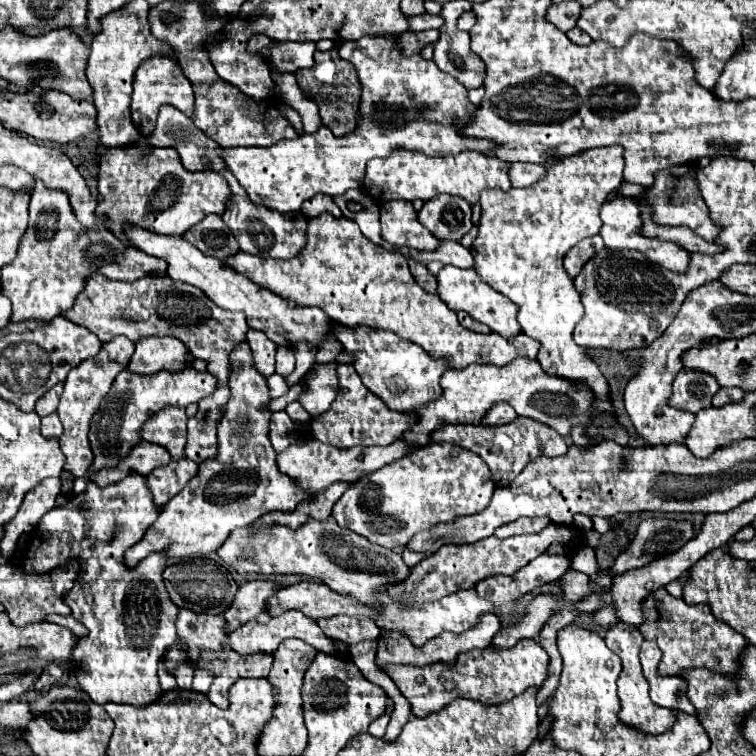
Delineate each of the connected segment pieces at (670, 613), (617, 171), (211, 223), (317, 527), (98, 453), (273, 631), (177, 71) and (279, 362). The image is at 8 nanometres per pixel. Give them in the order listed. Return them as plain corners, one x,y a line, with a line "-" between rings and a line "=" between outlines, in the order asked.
660,587
642,601
642,613
644,621
638,625
638,631
644,639
654,641
662,651
662,661
658,665
660,675
678,675
690,667
704,667
720,675
734,675
738,671
748,639
716,619
708,605
688,605
682,597
676,599
=
594,147
560,159
550,155
544,167
546,175
530,187
484,191
480,195
480,231
470,251
478,275
520,307
518,323
522,333
542,345
538,351
542,369
552,375
584,381
598,395
598,407
602,407
602,411
614,411
606,377
586,355
586,349
578,347
572,339
572,331
582,319
584,307
562,261
578,241
600,231
602,221
598,207
606,201
606,195
624,181
622,147
=
206,215
206,219
188,229
182,237
198,247
204,255
216,257
220,261
226,259
226,255
234,255
238,251
238,243
232,231
222,223
218,215
=
332,515
326,521
308,519
298,529
272,525
252,531
250,525
242,527
238,531
232,531
226,543
220,547
220,559
228,561
228,565
236,565
242,561
254,563
258,569
256,573
262,577
272,573
308,575
326,583
330,589
342,595
354,595
368,607
374,607
376,587
402,581
410,571
410,567
398,553
370,543
366,537
356,535
350,529
342,529
=
188,351
188,363
182,371
158,371
154,375
138,375
130,369
124,369
116,375
108,395
102,399
100,409
92,417
90,425
90,447
94,453
94,463
90,465
88,473
96,475
102,469
116,467
124,457
130,455
130,451
142,441
140,431
144,423
156,415
160,409
174,405
174,407
188,407
190,403
198,403
200,399
212,395
216,391
218,379
208,373
200,373
192,369
192,353
=
264,611
262,615
256,615
250,623
244,623
244,625
240,625
238,629
234,629
234,631
230,633
230,647
234,647
234,651
238,651
238,653
242,653
242,655
246,655
248,651
274,653
274,649
276,649
284,639
288,639
288,637
298,637
298,639
302,639
304,643
312,645
312,647
318,649
318,651
326,651
328,655
330,655
330,653
332,653
332,655
338,655
336,649
334,649
334,645
332,645
332,641
322,633
322,629
316,625
316,621
310,619
310,617
306,617
306,615
302,615
300,611
286,611
286,613
276,615
276,617
270,615
268,611
=
154,55
152,59
146,59
142,63
142,67
136,69
134,75
134,91
132,91
132,121
138,127
138,131
142,135
148,135
154,129
156,123
156,115
162,103
174,105
178,107
182,113
186,113
188,117
192,117
194,111
194,95
192,95
192,85
186,79
186,75
182,73
180,65
176,59
172,57
162,57
162,55
=
278,347
278,353
276,353
276,373
288,377
292,371
294,371
294,351
290,347

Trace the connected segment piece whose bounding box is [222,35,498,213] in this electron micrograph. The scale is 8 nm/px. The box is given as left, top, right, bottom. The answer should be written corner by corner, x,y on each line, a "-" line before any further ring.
388,35
344,41
338,45
338,55
356,67
362,87
360,117
352,133
334,137
322,125
316,133
304,133
292,141
282,139
272,147
222,149
226,167
238,177
252,203
288,213
300,211
300,205
318,193
336,197
348,189
362,189
367,162
374,157
388,157
398,149
420,151
428,157
458,155
460,151
494,155
498,147
494,141
460,133
478,107
470,103
468,89
452,75
438,71
434,61
426,61
420,55
406,59

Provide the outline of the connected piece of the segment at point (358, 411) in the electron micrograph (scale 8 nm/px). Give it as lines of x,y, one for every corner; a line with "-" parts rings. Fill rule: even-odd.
338,363
336,373
338,373
336,399
332,401
328,411
324,411
322,415
310,421
314,439
320,439
326,445
334,445
342,449
354,445
390,445
418,423
416,413
412,415
412,413
390,411
390,407
386,407
386,403
378,399
378,395
372,395
372,391
368,391
362,379
358,379
358,373
354,371
352,365

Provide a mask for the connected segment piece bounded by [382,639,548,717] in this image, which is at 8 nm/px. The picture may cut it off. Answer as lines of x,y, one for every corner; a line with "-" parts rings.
526,639
510,651
494,651
494,647
488,647
462,653
454,661
454,665
386,665
382,667
382,671
396,683
400,693
410,701
414,715
422,717
430,711
440,711
442,707
446,707
446,703
454,701
456,697
478,699
486,705
494,705
510,701
514,695
518,695
518,691
524,691
528,687
540,687
548,675
548,655
546,651
542,651
536,639

